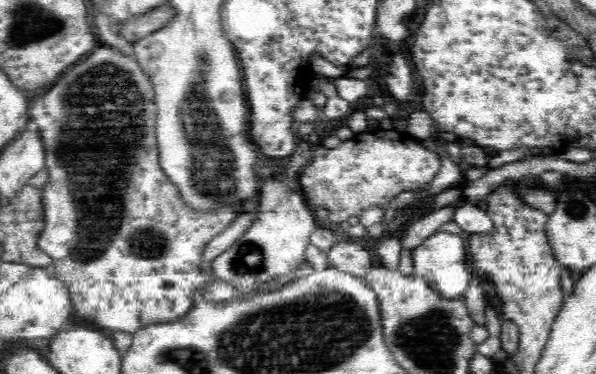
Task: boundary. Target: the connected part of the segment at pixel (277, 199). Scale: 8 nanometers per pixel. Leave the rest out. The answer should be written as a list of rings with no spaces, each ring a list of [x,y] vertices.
[[[267,180],[263,184],[257,220],[253,220],[249,230],[213,260],[213,277],[233,283],[241,291],[254,291],[265,281],[288,274],[305,262],[305,250],[310,244],[316,223],[317,218],[313,218],[305,196],[291,192],[284,182]]]

